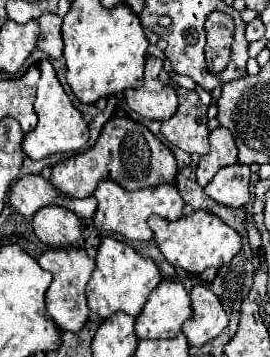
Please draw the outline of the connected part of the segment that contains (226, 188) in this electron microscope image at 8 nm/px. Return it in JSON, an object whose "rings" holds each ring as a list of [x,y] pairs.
{"rings":[[[235,163],[223,167],[205,187],[205,193],[221,205],[243,207],[249,201],[249,177],[251,171],[247,165]]]}

